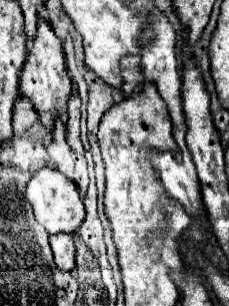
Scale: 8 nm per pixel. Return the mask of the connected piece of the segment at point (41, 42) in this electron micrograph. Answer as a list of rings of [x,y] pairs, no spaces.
[[[38,16],[38,30],[36,30],[36,36],[28,50],[26,62],[20,70],[20,92],[22,92],[22,96],[30,98],[36,112],[40,112],[40,114],[48,112],[48,114],[52,114],[52,120],[66,122],[66,100],[72,92],[72,80],[66,72],[62,40],[54,34],[52,26],[46,22],[44,16]]]

